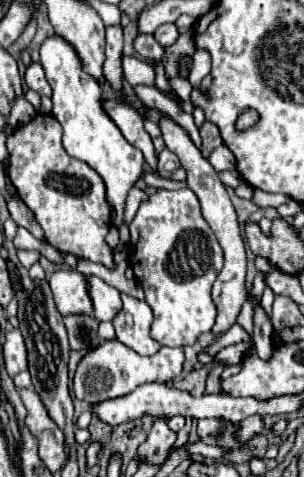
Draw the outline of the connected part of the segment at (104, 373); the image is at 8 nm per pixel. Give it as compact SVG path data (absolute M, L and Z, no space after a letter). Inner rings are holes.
M117 340L101 342L99 348L91 350L81 364L77 366L75 372L75 396L79 400L87 400L89 404L111 400L117 396L125 396L131 390L135 390L139 384L145 382L169 382L181 374L183 368L183 348L169 348L163 346L157 354L153 356L139 356L135 350L129 350L125 344Z

